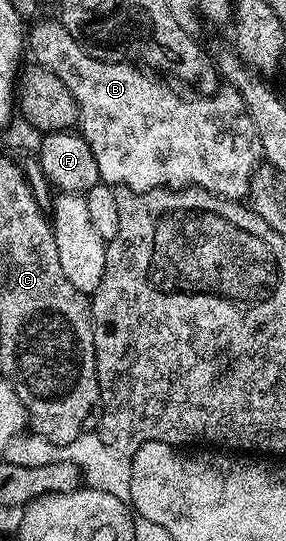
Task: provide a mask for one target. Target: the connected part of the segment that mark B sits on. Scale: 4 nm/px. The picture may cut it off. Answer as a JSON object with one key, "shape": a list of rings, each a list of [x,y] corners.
{"shape":[[[35,20],[34,26],[28,29],[28,49],[34,52],[33,60],[37,64],[42,65],[48,71],[52,71],[52,75],[56,75],[56,79],[60,79],[60,83],[64,83],[64,87],[68,87],[68,91],[72,91],[72,99],[76,99],[76,107],[78,108],[77,128],[80,130],[82,137],[88,143],[88,147],[92,147],[92,155],[96,155],[96,167],[98,168],[99,178],[105,184],[111,187],[121,187],[130,189],[134,193],[143,193],[149,189],[185,189],[193,186],[196,189],[203,189],[209,193],[215,193],[218,197],[227,197],[229,201],[236,201],[245,198],[250,191],[250,180],[254,174],[254,170],[258,168],[263,160],[262,144],[258,138],[256,131],[256,123],[252,119],[252,115],[248,111],[248,107],[244,103],[244,99],[237,91],[229,87],[219,88],[217,93],[209,95],[193,95],[194,97],[181,97],[174,89],[169,89],[164,82],[158,77],[149,77],[145,68],[139,67],[137,64],[125,61],[101,61],[93,57],[83,45],[76,43],[76,39],[72,39],[70,32],[62,25],[61,20],[54,21],[38,21]]]}

